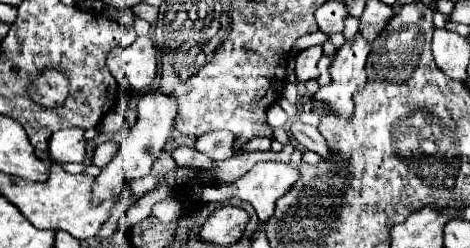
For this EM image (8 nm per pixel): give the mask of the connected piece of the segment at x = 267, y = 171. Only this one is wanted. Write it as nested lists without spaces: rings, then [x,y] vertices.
[[[261,161],[257,163],[247,175],[243,175],[241,179],[233,181],[233,183],[215,183],[215,185],[207,185],[203,189],[203,195],[201,195],[201,201],[205,205],[211,205],[211,203],[219,203],[219,201],[227,201],[231,197],[237,197],[241,201],[247,201],[259,215],[261,221],[267,221],[271,215],[273,215],[273,209],[275,209],[275,201],[287,193],[287,187],[293,187],[295,185],[295,179],[297,179],[297,169],[289,163],[281,163],[281,161]]]

